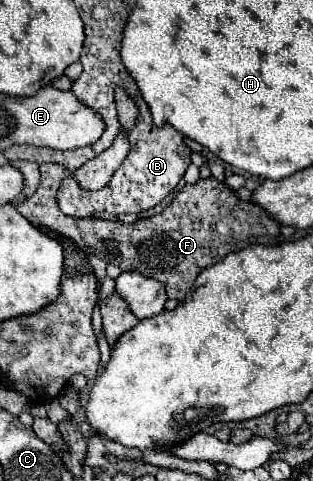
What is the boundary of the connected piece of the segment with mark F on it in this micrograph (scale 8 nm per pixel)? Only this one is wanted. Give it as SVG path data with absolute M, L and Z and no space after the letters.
M41 164L39 190L17 210L31 224L45 226L71 238L85 254L93 254L107 264L119 266L121 270L135 270L163 282L167 296L179 302L193 288L193 282L203 268L213 266L227 254L253 244L277 244L281 234L281 224L271 218L269 212L251 200L241 200L225 182L217 182L215 178L199 180L193 186L187 184L161 214L143 218L135 224L119 224L113 220L77 220L63 214L57 206L55 194L61 188L65 174L67 170L61 164Z

